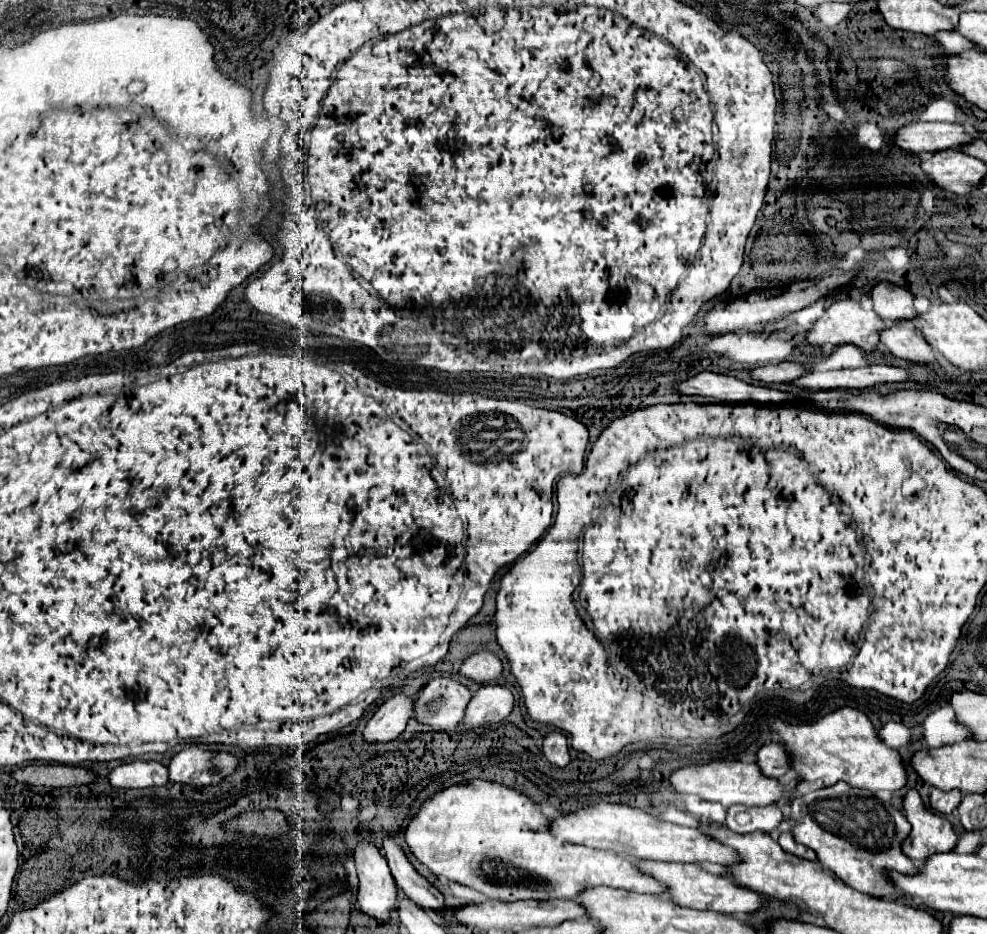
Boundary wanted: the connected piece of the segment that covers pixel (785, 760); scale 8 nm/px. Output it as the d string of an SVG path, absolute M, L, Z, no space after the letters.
M771 743L759 749L759 767L767 777L781 777L791 769L791 757L783 745Z

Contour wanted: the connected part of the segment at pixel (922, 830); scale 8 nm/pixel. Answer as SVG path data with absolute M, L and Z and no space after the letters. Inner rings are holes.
M915 789L907 793L903 805L907 819L913 825L911 835L903 843L903 853L909 859L913 859L919 867L921 861L925 861L925 857L931 857L933 853L953 851L957 847L957 833L953 831L949 819L925 809Z

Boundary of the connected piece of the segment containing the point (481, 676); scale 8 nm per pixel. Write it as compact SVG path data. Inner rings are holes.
M493 653L471 655L459 669L459 673L475 683L487 685L501 675L501 661Z

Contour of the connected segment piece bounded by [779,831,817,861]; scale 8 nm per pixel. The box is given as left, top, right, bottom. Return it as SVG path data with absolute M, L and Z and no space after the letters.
M783 831L783 833L779 835L779 845L781 845L787 853L797 855L797 857L801 857L801 859L809 859L809 861L815 861L815 859L817 859L815 853L813 853L809 847L799 845L799 843L793 839L793 833L791 833L791 831Z

